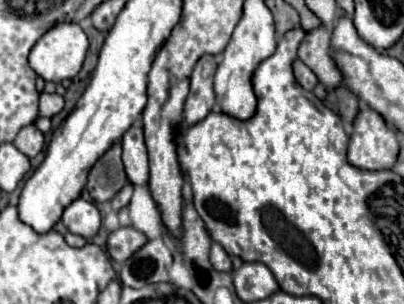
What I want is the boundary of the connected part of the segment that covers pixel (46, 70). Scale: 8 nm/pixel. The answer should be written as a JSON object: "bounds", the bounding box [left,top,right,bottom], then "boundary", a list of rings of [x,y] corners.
{"bounds":[30,24,88,82],"boundary":[[[56,24],[30,50],[32,70],[46,82],[74,78],[84,62],[88,38],[78,24]]]}

